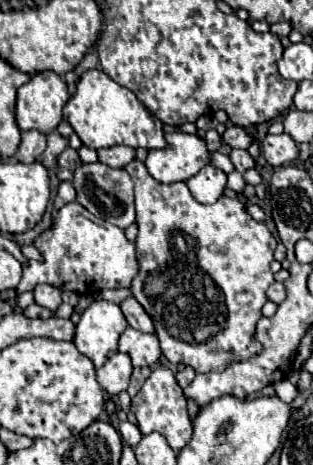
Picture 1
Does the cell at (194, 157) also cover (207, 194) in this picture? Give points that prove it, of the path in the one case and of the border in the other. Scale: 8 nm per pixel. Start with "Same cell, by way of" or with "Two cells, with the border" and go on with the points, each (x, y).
Two cells, with the border (186, 182), (190, 178), (192, 178), (192, 176), (195, 176), (204, 166), (206, 166), (206, 164), (210, 163)

